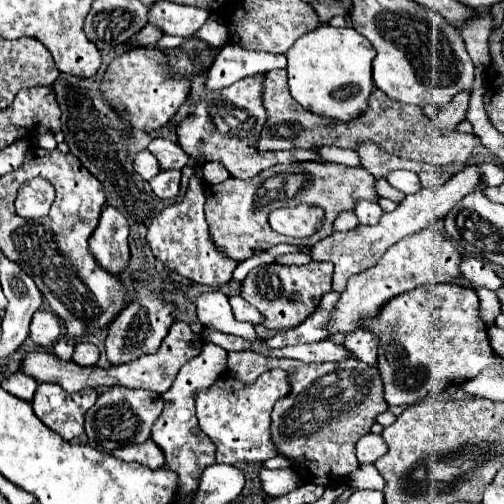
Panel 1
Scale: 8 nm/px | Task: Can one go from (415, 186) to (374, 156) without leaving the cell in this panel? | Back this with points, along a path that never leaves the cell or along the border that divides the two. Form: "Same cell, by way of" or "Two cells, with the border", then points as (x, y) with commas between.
Two cells, with the border (384, 178), (385, 176), (387, 176), (387, 174), (389, 174), (389, 172), (394, 172), (395, 170), (411, 171), (415, 172), (415, 174), (418, 175)

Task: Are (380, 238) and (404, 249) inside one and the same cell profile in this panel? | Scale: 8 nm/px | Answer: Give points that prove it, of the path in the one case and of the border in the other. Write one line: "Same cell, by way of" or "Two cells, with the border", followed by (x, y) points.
Two cells, with the border (340, 293), (346, 290), (347, 282), (351, 276), (355, 276), (355, 274), (375, 266), (393, 244), (411, 234), (415, 234), (419, 230), (427, 228)

